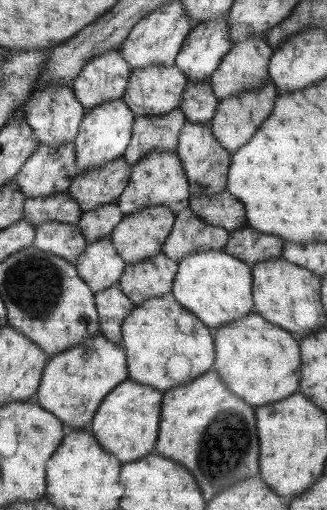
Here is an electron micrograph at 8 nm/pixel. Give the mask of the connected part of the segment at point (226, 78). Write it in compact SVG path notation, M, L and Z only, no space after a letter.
M260 33L255 37L248 37L244 41L236 42L220 59L220 64L208 80L208 84L212 87L212 93L218 99L218 102L222 99L239 96L247 90L262 87L268 81L267 66L273 52L268 43L264 41L264 38L266 38L265 33Z

